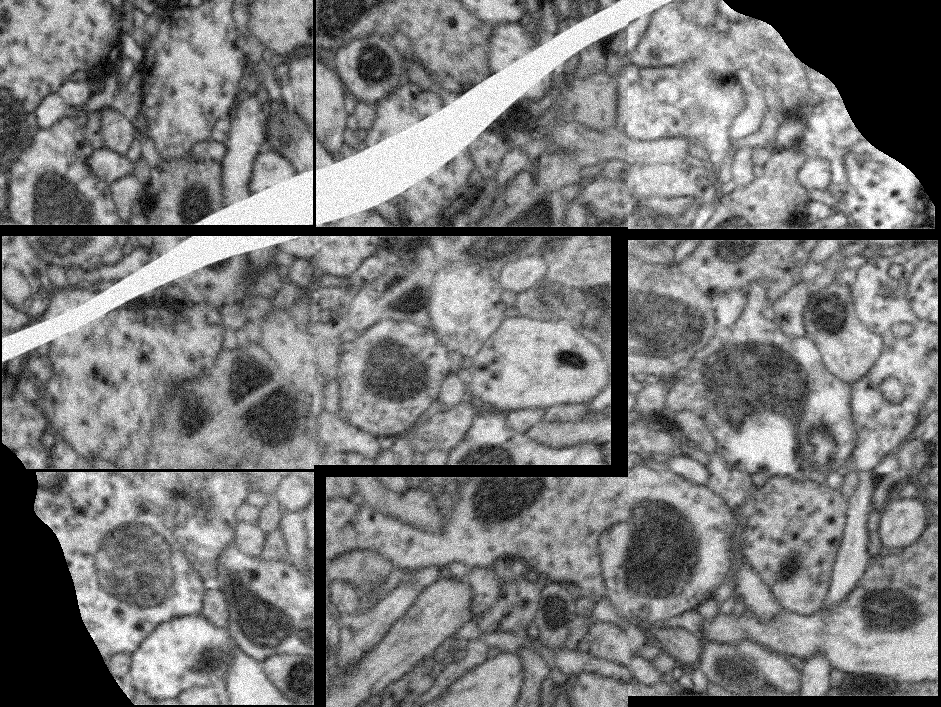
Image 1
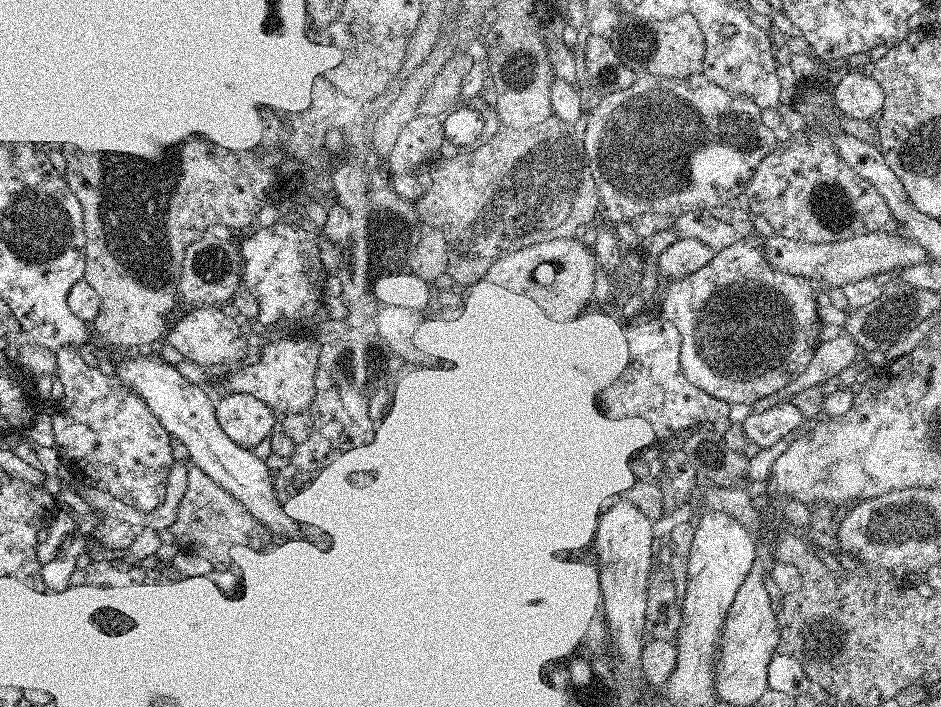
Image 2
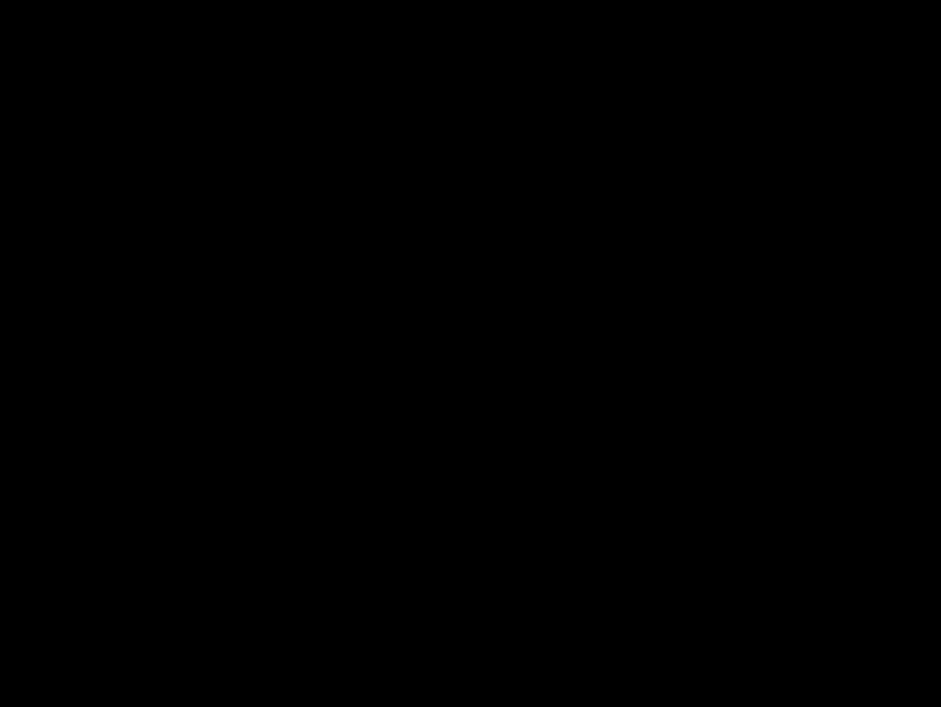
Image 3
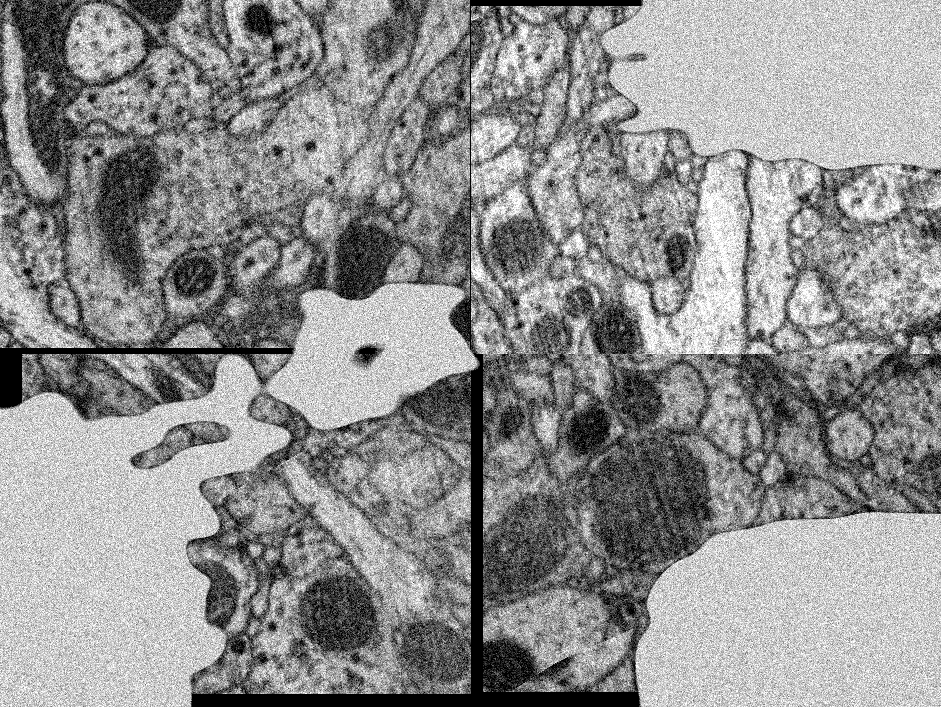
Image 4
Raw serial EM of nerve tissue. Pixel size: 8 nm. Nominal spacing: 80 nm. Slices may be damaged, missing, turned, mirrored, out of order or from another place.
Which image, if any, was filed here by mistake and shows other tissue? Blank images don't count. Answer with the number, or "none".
none

